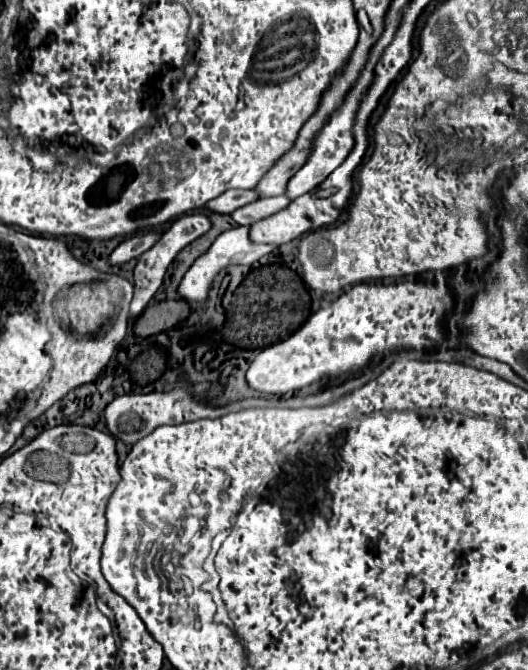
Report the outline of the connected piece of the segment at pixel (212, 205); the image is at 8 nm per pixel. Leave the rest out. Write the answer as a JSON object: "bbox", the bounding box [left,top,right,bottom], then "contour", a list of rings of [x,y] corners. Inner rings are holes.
{"bbox":[205,189,257,213],"contour":[[[233,189],[233,191],[225,191],[217,199],[211,199],[205,205],[205,209],[213,211],[213,213],[231,213],[237,207],[243,207],[243,205],[255,201],[255,199],[257,199],[257,193],[255,191],[239,191],[239,189]]]}

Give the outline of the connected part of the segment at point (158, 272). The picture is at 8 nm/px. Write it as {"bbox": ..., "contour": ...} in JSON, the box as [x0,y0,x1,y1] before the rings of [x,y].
{"bbox":[129,213,211,319],"contour":[[[199,213],[199,215],[183,215],[181,219],[177,219],[177,221],[161,235],[161,239],[159,239],[149,251],[145,251],[145,253],[139,257],[139,261],[137,261],[137,265],[135,265],[135,271],[133,271],[133,273],[135,273],[135,295],[133,295],[133,301],[131,301],[131,307],[129,307],[129,313],[131,313],[133,319],[137,319],[137,317],[143,313],[143,309],[147,307],[147,303],[151,301],[151,297],[155,295],[155,291],[161,287],[163,277],[165,277],[165,271],[167,271],[169,263],[175,259],[175,255],[177,255],[185,245],[189,245],[191,241],[195,241],[197,237],[201,237],[203,233],[207,233],[209,227],[211,227],[211,221],[209,221],[207,215],[203,215],[203,213]]]}

